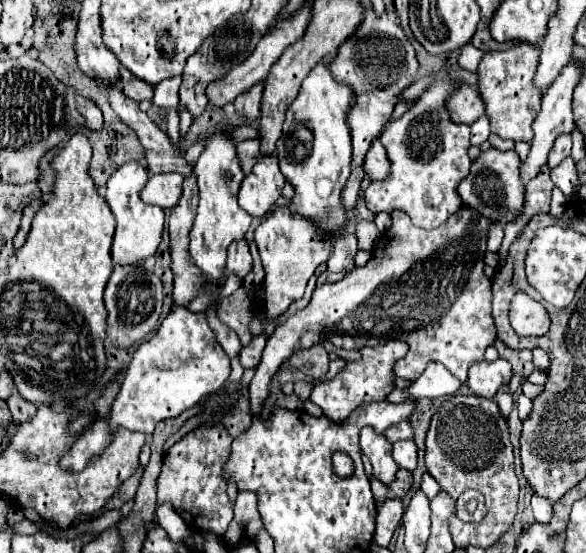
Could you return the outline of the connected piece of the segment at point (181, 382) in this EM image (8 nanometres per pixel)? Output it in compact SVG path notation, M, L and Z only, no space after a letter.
M174 307L166 319L160 323L158 331L144 341L128 369L124 371L124 381L120 393L112 405L110 419L96 421L62 457L60 465L68 471L82 471L90 457L100 455L102 449L112 439L112 429L118 425L130 431L152 433L158 421L180 415L184 409L194 407L204 395L218 391L230 377L230 357L220 349L212 329L206 323L204 313L192 313L186 307Z

